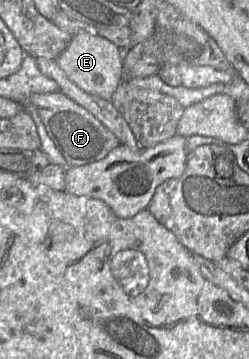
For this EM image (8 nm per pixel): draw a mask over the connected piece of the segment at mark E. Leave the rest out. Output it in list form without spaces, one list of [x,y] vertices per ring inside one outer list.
[[[81,32],[73,35],[67,48],[56,60],[67,77],[79,88],[93,96],[110,100],[124,80],[123,54],[120,48],[97,32]]]

